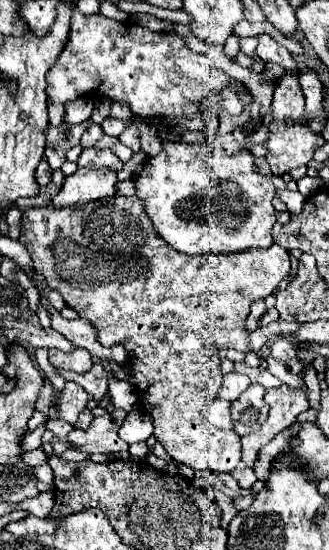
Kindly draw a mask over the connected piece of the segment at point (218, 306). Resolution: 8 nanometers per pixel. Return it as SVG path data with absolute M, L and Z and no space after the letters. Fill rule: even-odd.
M114 195L114 197L108 197L108 199L86 203L82 207L62 207L62 209L34 207L34 209L28 209L28 211L24 211L24 221L22 221L22 229L20 229L20 243L28 249L28 253L32 257L32 263L34 263L34 269L40 271L44 275L46 283L64 297L66 305L72 307L80 317L84 317L92 325L96 325L100 343L104 347L122 345L128 351L128 361L126 363L108 361L108 365L110 365L116 379L124 379L132 387L138 389L138 393L140 393L138 405L144 407L144 411L148 411L150 417L154 419L152 421L154 423L154 437L156 437L156 441L162 443L166 453L174 461L184 463L184 465L192 467L194 471L232 471L232 469L236 469L238 463L240 463L240 437L236 433L232 433L232 431L222 431L222 429L210 425L202 417L202 409L206 407L208 401L212 401L216 397L216 393L220 389L220 381L222 381L220 357L218 357L218 353L210 351L208 345L232 347L232 349L240 349L240 351L248 349L250 333L244 329L244 321L246 321L246 317L250 313L250 303L256 301L256 299L264 299L270 293L274 293L276 287L288 277L288 273L290 273L290 255L288 255L288 251L274 243L268 249L250 249L250 251L232 253L232 255L212 255L212 253L208 253L208 255L184 255L184 253L178 253L168 243L164 243L160 237L156 237L156 233L152 229L152 223L148 223L148 215L144 211L144 205L136 195L134 197Z

